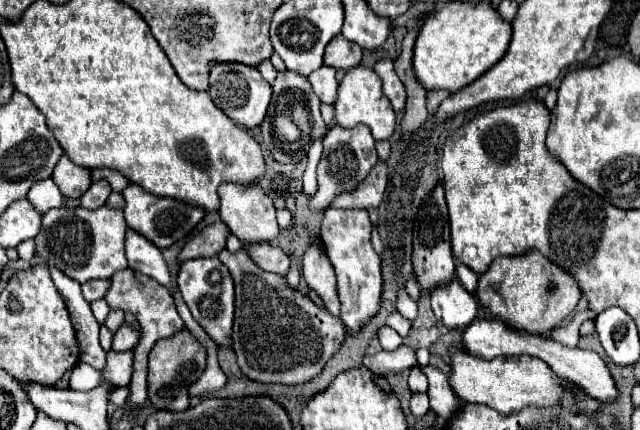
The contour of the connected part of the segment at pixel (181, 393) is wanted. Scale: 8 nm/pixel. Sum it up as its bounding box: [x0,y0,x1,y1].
[147,328,205,412]

